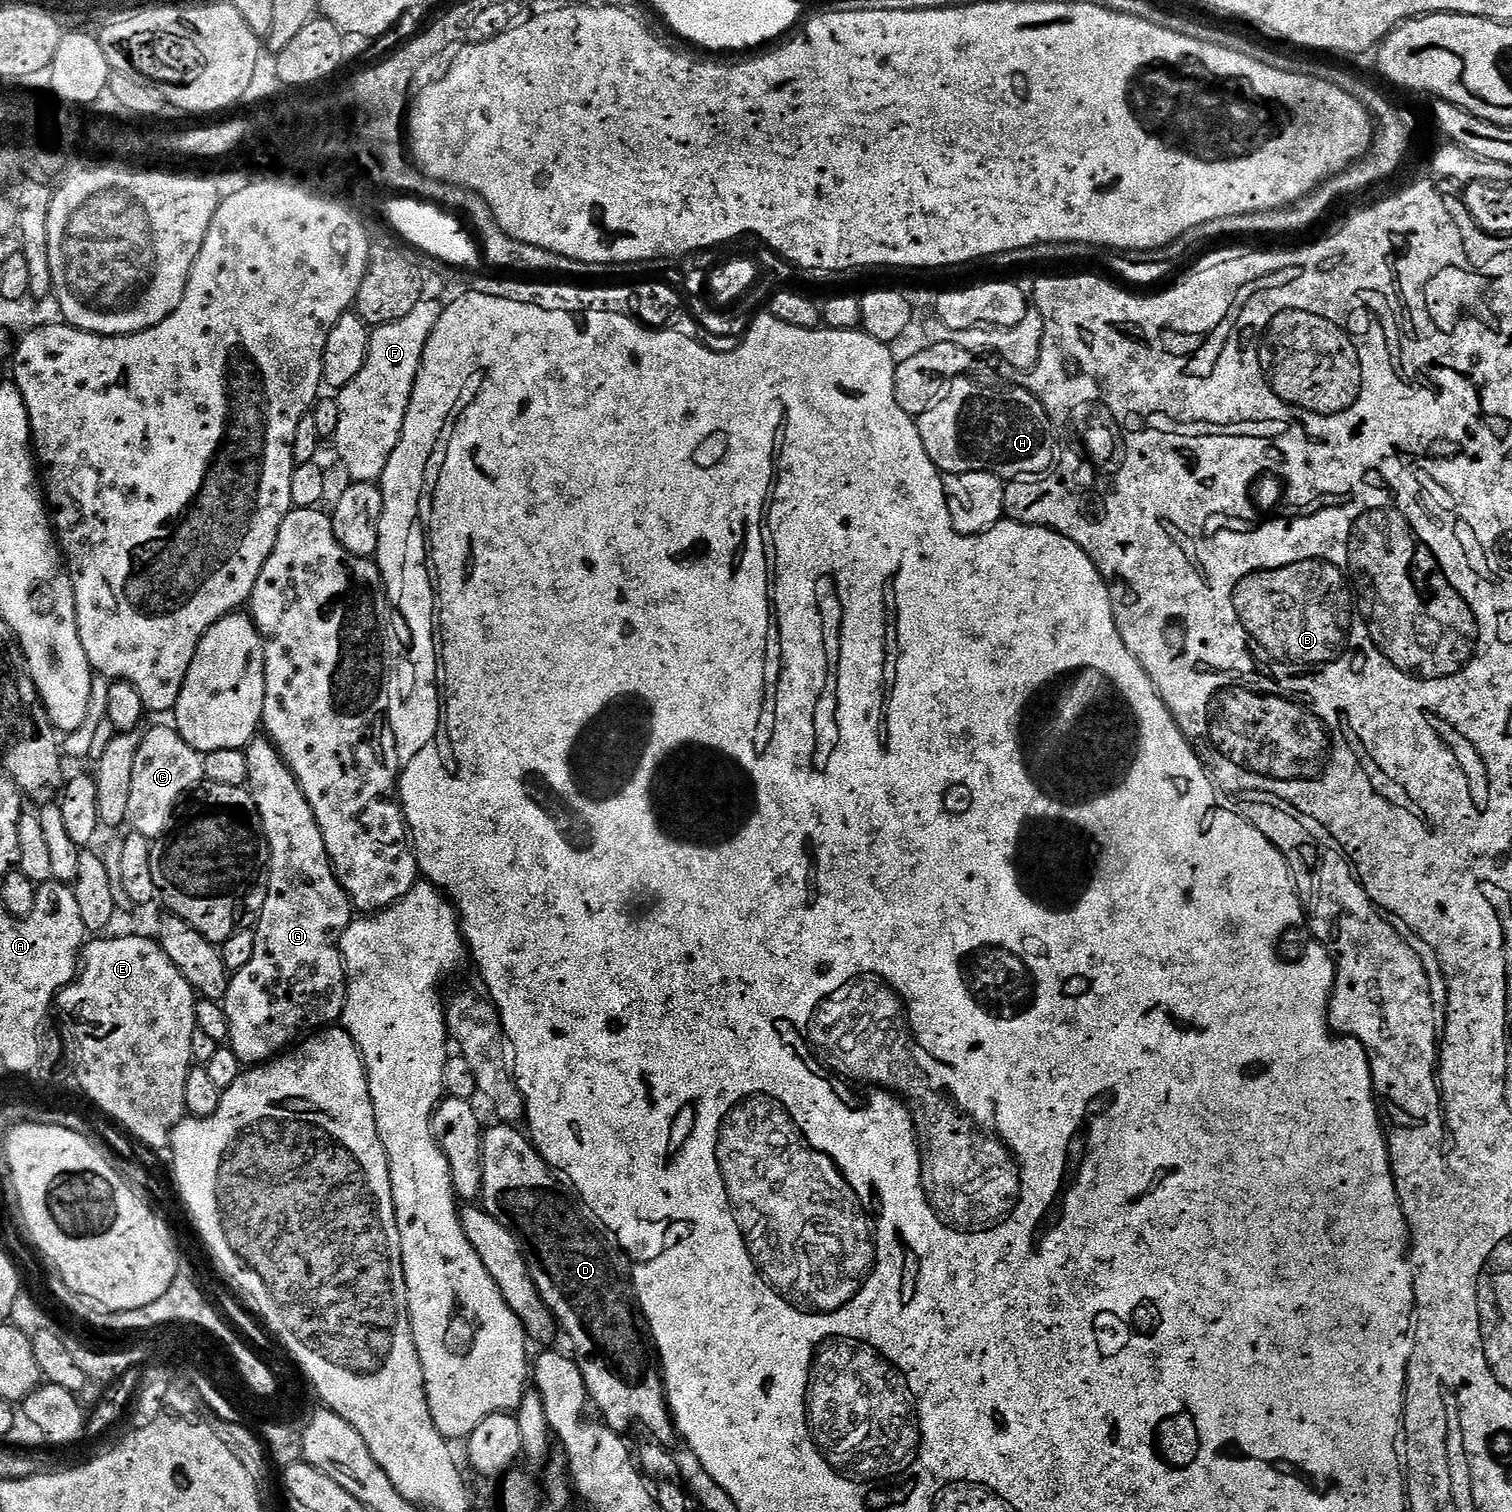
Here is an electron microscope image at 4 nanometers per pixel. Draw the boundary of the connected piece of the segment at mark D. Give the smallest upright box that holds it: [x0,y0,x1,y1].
[480,1122,678,1445]

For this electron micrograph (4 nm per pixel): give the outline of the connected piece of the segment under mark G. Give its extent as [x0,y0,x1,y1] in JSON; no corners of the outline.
[222,738,354,1066]

